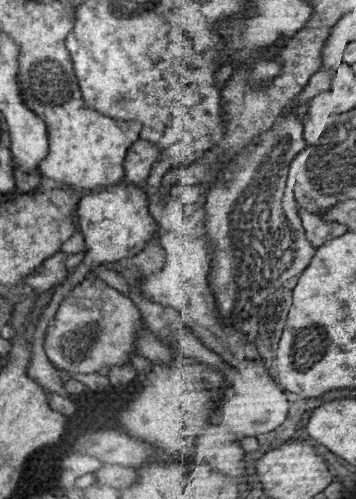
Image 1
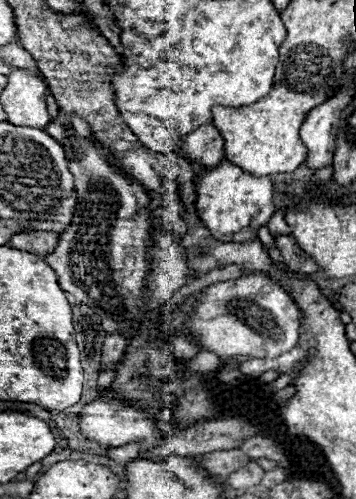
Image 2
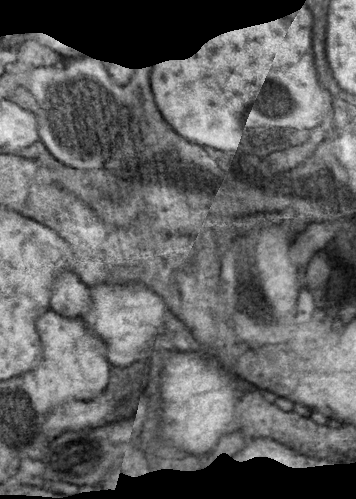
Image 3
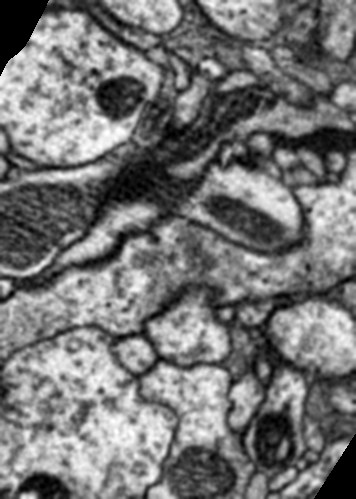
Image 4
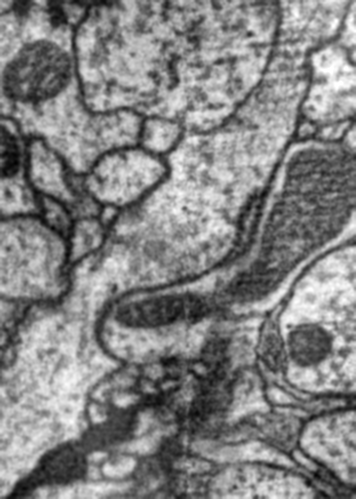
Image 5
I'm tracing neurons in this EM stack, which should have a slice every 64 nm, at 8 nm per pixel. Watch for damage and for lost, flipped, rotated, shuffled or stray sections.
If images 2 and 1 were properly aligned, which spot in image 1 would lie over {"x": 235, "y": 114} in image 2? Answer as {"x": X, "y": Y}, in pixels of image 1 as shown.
{"x": 115, "y": 128}

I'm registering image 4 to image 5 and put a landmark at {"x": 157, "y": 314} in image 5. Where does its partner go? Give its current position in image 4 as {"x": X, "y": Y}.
{"x": 230, "y": 206}

